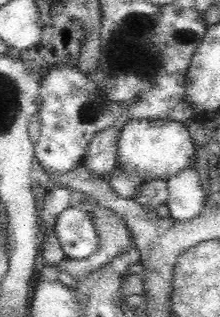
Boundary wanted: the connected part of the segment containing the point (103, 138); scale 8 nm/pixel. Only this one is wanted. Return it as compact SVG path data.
M113 123L102 132L96 133L88 153L84 155L82 165L98 176L108 177L116 166L118 134L120 132L116 132Z

